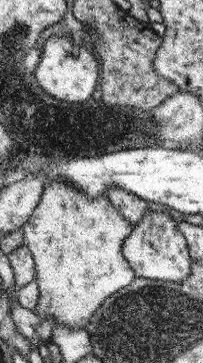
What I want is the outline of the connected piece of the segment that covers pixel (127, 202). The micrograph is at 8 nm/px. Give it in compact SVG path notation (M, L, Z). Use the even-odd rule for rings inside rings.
M113 185L113 187L109 189L107 199L109 199L111 205L115 207L115 211L117 211L131 227L137 225L137 223L147 215L147 211L151 211L153 207L155 207L155 209L161 209L163 213L169 213L169 215L173 213L173 209L165 209L165 207L159 207L159 205L151 205L151 203L139 199L137 195L123 191L123 189L117 187L117 185Z

